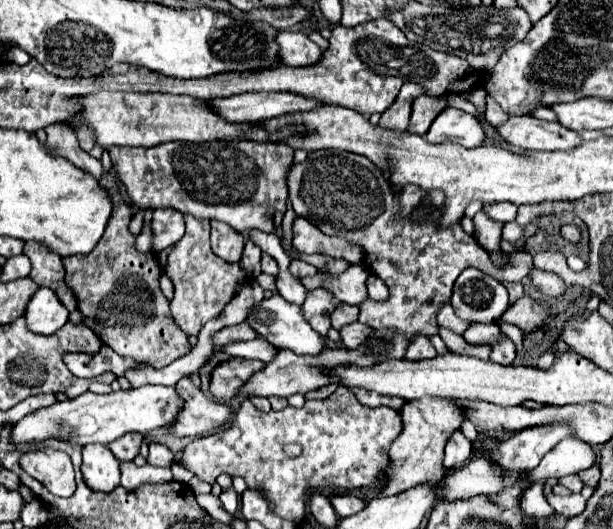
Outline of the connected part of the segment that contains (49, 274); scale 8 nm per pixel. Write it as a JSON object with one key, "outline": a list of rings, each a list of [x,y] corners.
{"outline":[[[34,240],[26,241],[24,254],[30,258],[30,264],[32,264],[30,278],[38,286],[48,286],[50,290],[54,290],[58,300],[68,310],[76,310],[76,300],[74,300],[72,292],[68,292],[68,288],[64,284],[62,258],[56,252],[52,252],[46,244]]]}

